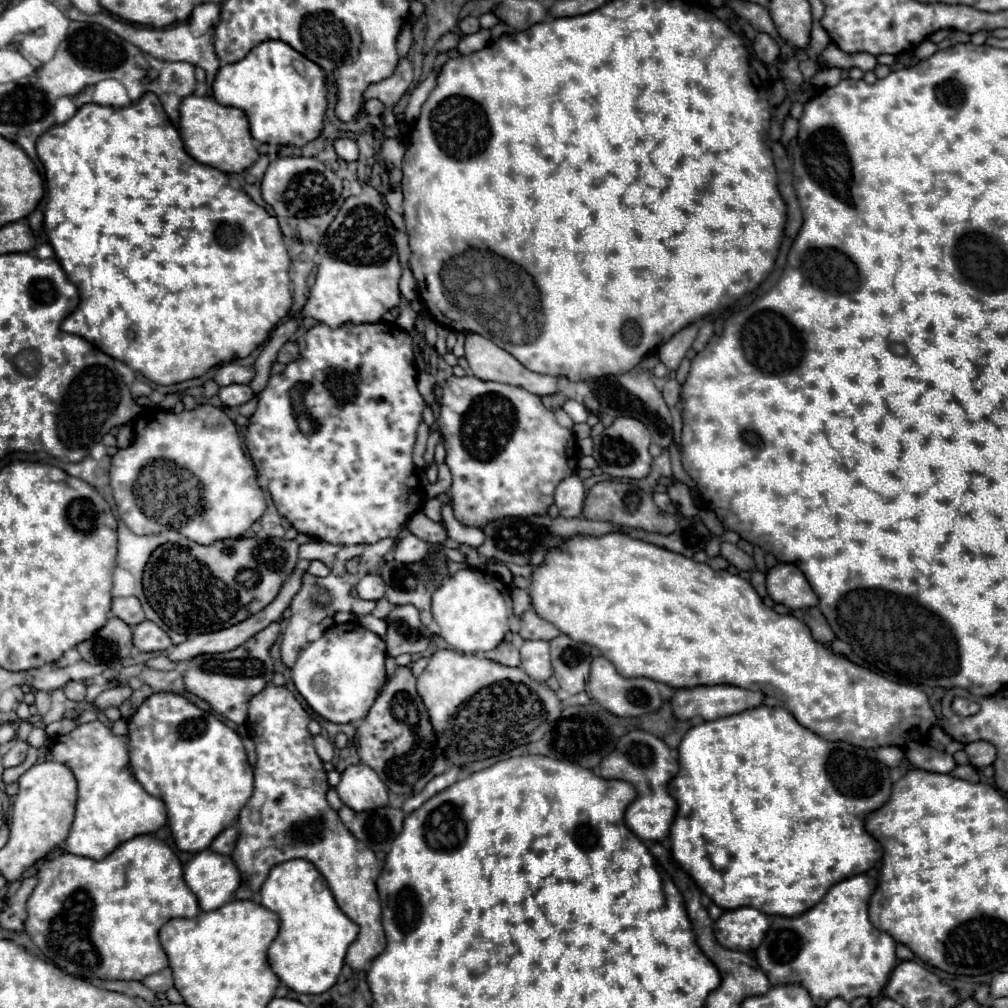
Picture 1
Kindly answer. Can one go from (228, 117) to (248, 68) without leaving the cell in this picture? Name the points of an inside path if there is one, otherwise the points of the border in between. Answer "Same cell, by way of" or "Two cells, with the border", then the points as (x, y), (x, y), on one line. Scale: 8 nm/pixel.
Two cells, with the border (210, 94), (222, 106), (233, 106), (244, 111), (244, 114), (248, 117), (250, 132), (256, 144), (258, 144)

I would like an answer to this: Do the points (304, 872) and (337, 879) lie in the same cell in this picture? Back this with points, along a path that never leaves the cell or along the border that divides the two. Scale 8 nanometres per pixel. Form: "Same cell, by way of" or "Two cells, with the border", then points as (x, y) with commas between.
Two cells, with the border (278, 865), (295, 859), (307, 860), (314, 864), (327, 882), (336, 904), (340, 907)

